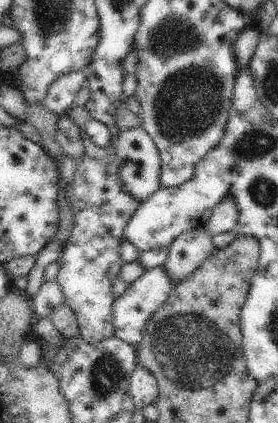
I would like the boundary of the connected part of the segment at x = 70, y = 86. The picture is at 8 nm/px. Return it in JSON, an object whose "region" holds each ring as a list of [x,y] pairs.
{"region":[[[85,71],[63,74],[51,83],[42,102],[48,110],[54,111],[59,116],[65,115],[74,106],[75,96],[85,85],[87,85]]]}

